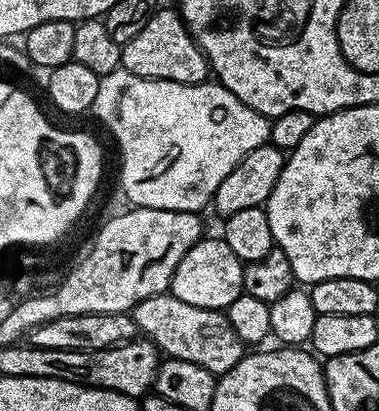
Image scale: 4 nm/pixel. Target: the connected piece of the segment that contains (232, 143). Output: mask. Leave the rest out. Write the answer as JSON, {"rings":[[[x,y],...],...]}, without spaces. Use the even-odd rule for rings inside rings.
{"rings":[[[122,66],[113,74],[100,79],[93,116],[115,135],[119,152],[123,155],[121,167],[126,171],[130,203],[140,208],[202,213],[203,207],[206,204],[208,207],[214,201],[217,186],[221,186],[224,178],[250,152],[271,139],[271,120],[245,106],[245,102],[238,100],[228,88],[218,82],[182,84],[168,80],[150,80],[129,74],[129,70]]]}

